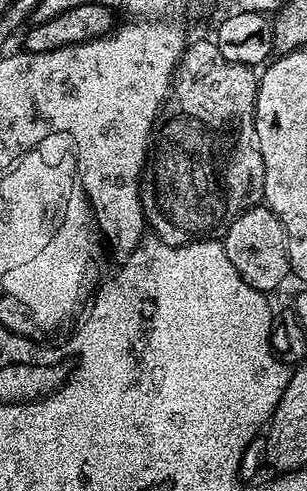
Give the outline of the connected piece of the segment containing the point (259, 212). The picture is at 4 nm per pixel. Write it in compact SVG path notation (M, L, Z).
M259 203L252 209L245 209L231 223L224 238L228 251L228 259L232 259L232 267L248 283L248 287L259 289L269 294L285 277L291 276L290 260L286 254L286 236L280 219L265 204Z

